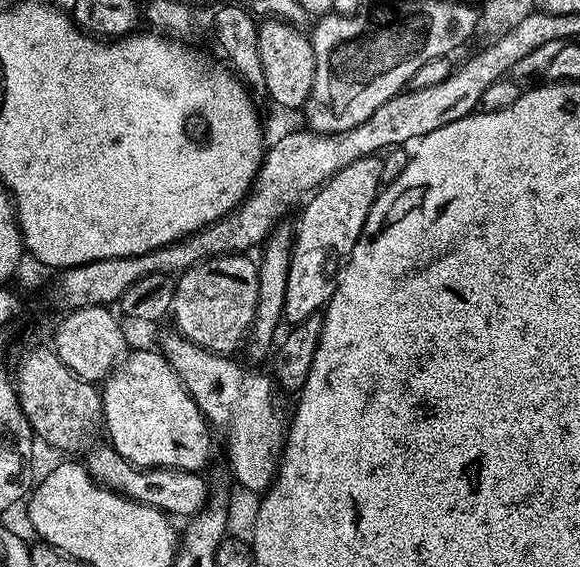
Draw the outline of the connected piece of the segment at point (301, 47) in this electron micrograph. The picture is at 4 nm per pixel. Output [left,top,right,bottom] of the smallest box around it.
[258,18,314,108]

